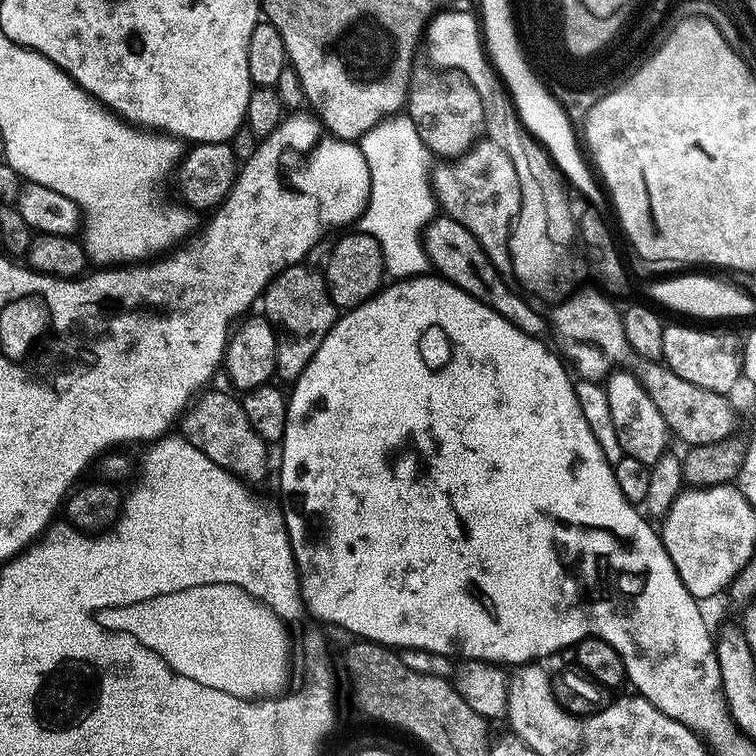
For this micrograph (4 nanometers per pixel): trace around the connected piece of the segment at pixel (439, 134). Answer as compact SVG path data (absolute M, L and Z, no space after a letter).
M431 62L417 63L408 87L406 114L418 130L418 138L422 138L436 158L459 158L485 135L482 99L470 78L455 67L439 68Z

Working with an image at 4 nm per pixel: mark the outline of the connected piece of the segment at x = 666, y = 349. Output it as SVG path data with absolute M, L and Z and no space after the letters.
M691 323L671 324L665 327L662 334L663 363L678 378L686 378L686 382L694 382L694 386L702 386L702 390L714 390L725 394L731 393L736 383L741 383L744 358L742 340L732 332L711 332L711 327L691 328Z

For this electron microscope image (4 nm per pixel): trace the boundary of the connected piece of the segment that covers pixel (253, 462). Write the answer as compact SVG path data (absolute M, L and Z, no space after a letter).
M205 391L184 414L182 418L184 439L189 440L198 450L202 450L206 458L210 458L210 462L222 466L234 476L239 476L249 485L262 483L268 476L269 441L263 440L258 430L250 426L250 418L246 418L243 403L231 391L228 391L229 393L212 391Z

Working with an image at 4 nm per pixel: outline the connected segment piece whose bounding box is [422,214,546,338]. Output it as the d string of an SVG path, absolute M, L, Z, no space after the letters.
M443 214L437 215L428 223L428 227L422 234L422 239L431 267L444 279L450 281L454 286L466 290L466 294L470 294L470 298L478 298L478 302L482 302L493 308L498 314L502 314L502 318L506 318L514 326L518 326L518 330L537 338L545 335L543 333L544 324L546 328L545 313L543 316L531 304L531 302L533 303L531 299L523 300L500 277L503 276L501 269L494 266L494 262L490 260L486 250L478 242L478 238L466 226L462 226L462 222Z

